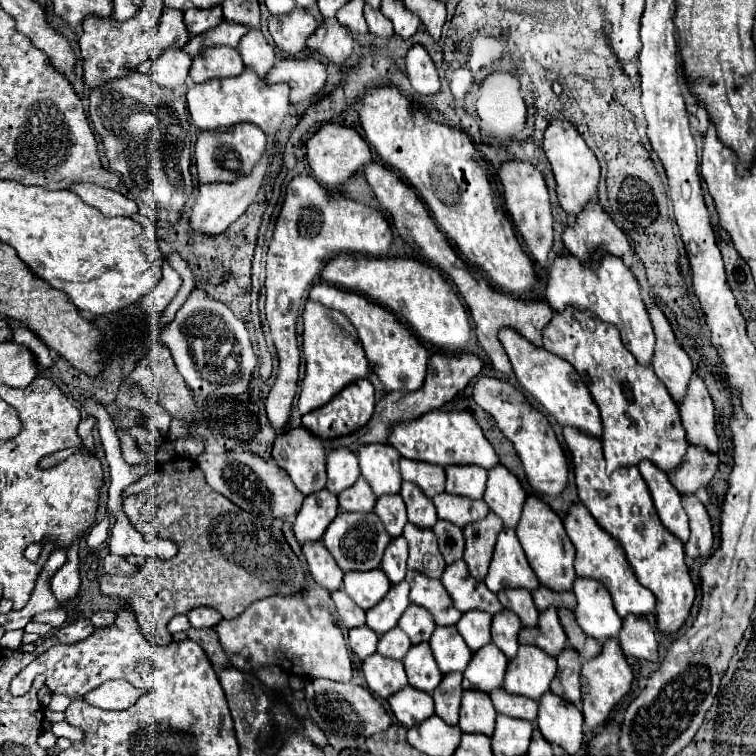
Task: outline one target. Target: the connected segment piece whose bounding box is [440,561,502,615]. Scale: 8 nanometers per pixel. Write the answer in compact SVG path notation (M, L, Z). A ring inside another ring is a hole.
M464 561L446 565L440 581L448 589L454 605L462 613L466 613L470 609L480 609L490 615L496 615L502 611L496 593L490 593L488 587L484 585L484 581L472 579Z

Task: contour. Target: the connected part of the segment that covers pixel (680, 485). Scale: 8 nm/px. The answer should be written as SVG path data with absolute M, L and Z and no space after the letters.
M690 443L684 463L680 463L676 471L670 471L668 477L680 493L694 493L698 487L706 485L712 479L716 469L718 457L710 451L704 451L704 447L696 447Z

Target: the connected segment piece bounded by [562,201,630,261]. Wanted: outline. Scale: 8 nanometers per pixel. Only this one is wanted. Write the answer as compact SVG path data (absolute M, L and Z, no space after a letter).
M590 203L580 215L576 215L574 225L566 227L562 233L566 249L580 261L588 261L596 249L622 257L630 251L626 235L616 227L610 215L600 207L600 203Z

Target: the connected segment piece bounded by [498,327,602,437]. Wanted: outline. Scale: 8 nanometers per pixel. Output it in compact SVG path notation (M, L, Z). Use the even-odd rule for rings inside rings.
M504 327L500 329L500 335L498 335L500 343L504 345L508 357L510 357L510 363L512 363L512 369L514 369L514 375L518 379L518 383L534 397L538 399L544 409L556 417L556 421L564 427L564 425L572 425L580 431L586 431L586 433L592 433L596 437L602 435L602 423L600 423L600 411L594 403L594 399L590 397L590 391L588 387L584 385L584 381L580 379L580 375L576 373L576 369L564 361L562 357L546 351L544 347L536 347L532 343L528 343L518 331L512 331L510 327Z

